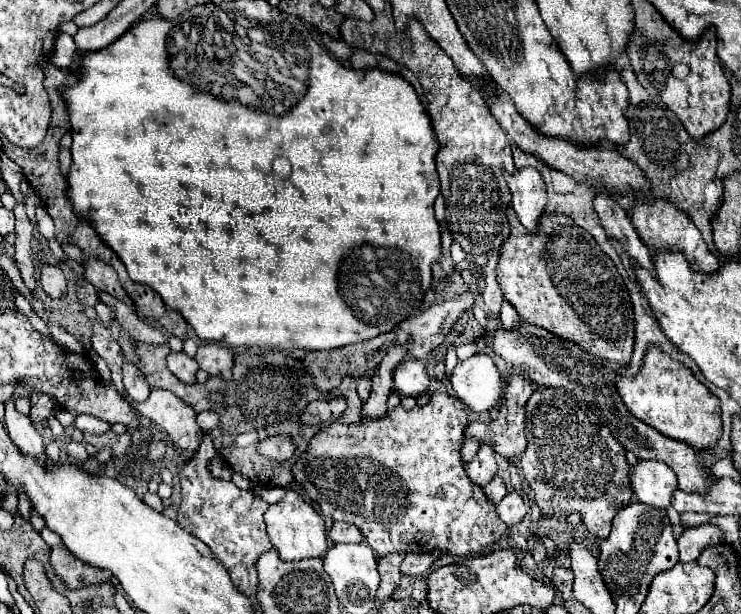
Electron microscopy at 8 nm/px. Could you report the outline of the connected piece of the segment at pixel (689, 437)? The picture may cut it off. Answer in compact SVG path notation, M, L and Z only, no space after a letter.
M651 346L647 350L643 368L637 378L621 376L617 380L617 392L635 418L653 426L667 438L681 440L695 450L711 450L721 438L719 398L713 396L689 368L663 354L657 346Z

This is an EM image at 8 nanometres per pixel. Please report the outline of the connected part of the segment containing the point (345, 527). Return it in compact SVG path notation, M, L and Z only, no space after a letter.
M333 522L331 530L329 530L329 540L333 544L343 544L343 542L361 542L363 534L359 532L357 526L349 524L349 522Z

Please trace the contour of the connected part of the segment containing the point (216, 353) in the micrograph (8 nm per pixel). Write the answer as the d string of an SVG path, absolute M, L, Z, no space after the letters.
M203 344L197 350L195 362L201 370L205 370L211 376L221 376L223 380L231 378L233 368L233 352L219 344Z

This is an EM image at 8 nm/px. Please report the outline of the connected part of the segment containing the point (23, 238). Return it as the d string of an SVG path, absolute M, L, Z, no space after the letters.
M17 204L15 206L15 261L17 268L21 270L21 278L23 282L27 284L29 290L35 290L35 278L33 278L33 260L31 260L31 232L33 232L33 226L25 214L25 206L23 204Z

